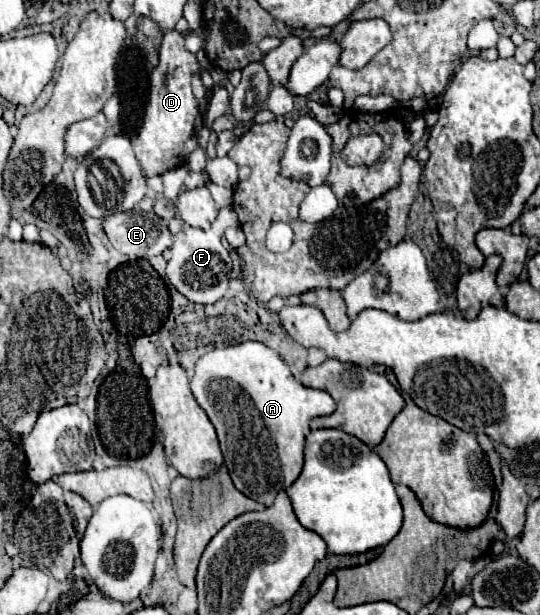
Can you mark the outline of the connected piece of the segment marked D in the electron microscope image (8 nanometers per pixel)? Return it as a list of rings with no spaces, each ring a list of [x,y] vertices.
[[[177,30],[165,32],[159,48],[159,64],[151,74],[151,94],[145,108],[143,126],[133,140],[135,156],[147,176],[161,176],[165,170],[185,164],[189,154],[199,146],[195,121],[200,112],[191,92],[191,72],[197,70],[197,56],[185,50],[183,34],[179,34]]]

